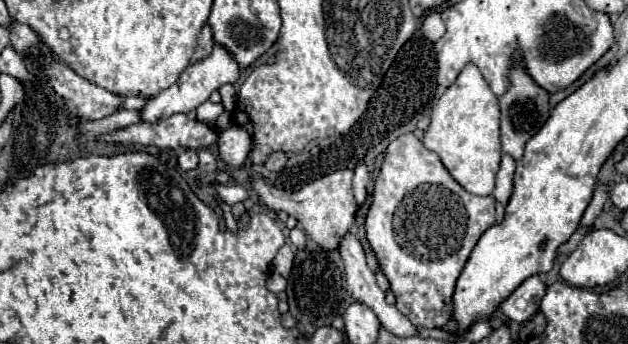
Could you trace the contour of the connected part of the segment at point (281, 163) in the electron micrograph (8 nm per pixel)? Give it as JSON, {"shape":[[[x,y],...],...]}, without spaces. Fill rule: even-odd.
{"shape":[[[271,153],[269,159],[265,161],[265,169],[267,171],[281,171],[285,167],[285,163],[287,163],[285,153]]]}

